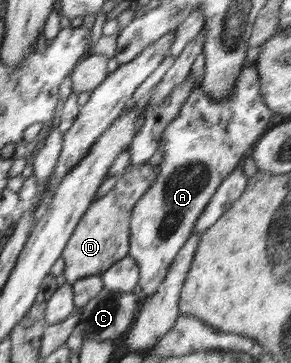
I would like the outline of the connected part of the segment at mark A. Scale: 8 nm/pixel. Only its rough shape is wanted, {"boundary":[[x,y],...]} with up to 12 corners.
{"boundary":[[258,64],[197,86],[130,214],[141,300],[268,130]]}

